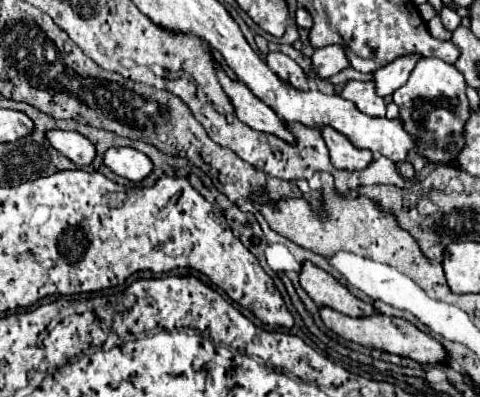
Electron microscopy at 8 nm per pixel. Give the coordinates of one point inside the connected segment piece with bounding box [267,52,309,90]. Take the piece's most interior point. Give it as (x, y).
(288, 70)

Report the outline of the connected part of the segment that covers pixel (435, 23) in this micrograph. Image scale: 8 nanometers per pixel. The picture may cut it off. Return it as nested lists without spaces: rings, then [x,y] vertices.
[[[435,16],[427,26],[429,26],[431,36],[433,36],[433,38],[437,38],[437,40],[451,40],[451,36],[453,36],[453,32],[451,32],[451,30],[447,30],[447,28],[443,26],[443,22],[441,22],[441,18],[439,18],[439,16]]]

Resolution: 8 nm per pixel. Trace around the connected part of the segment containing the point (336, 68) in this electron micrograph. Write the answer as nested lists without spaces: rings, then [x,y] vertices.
[[[337,44],[315,50],[315,54],[311,56],[311,62],[313,62],[313,70],[321,78],[331,78],[331,76],[339,74],[341,70],[349,68],[349,60],[345,56],[345,50]]]

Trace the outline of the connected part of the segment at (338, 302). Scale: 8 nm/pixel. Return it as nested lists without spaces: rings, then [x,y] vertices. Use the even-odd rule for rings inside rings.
[[[303,262],[299,282],[317,306],[329,306],[347,316],[369,316],[375,312],[375,308],[369,302],[355,298],[347,290],[347,286],[337,282],[331,274],[327,274],[313,262]]]

